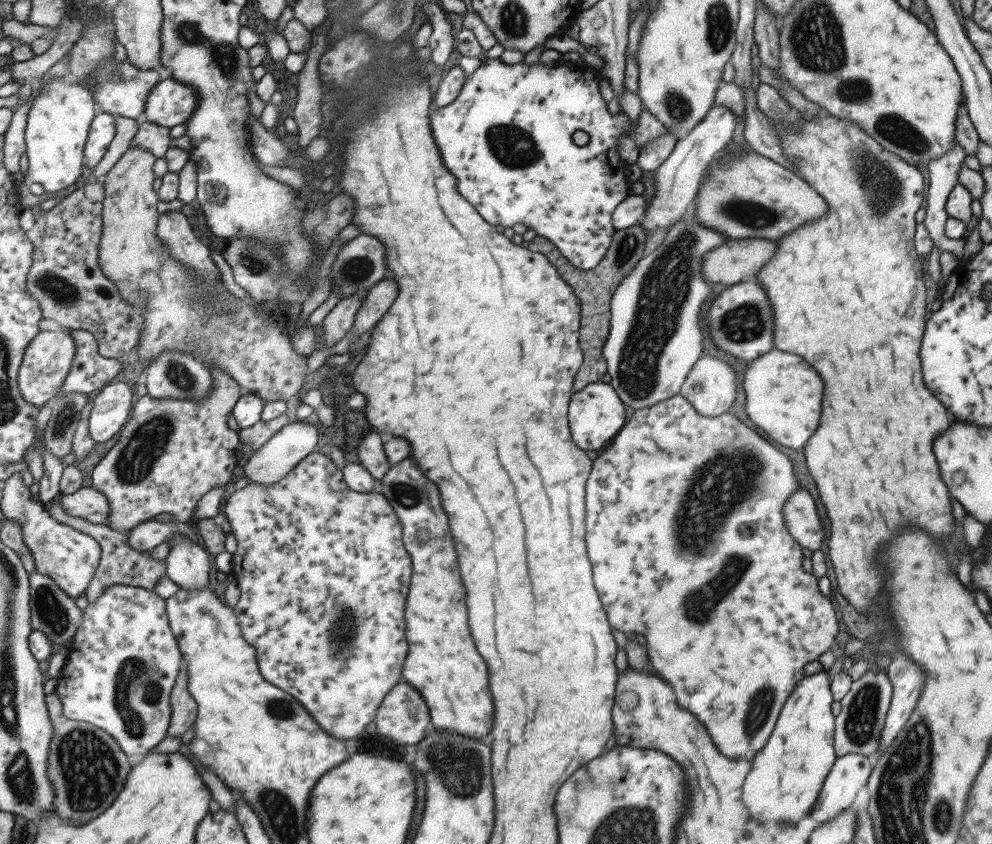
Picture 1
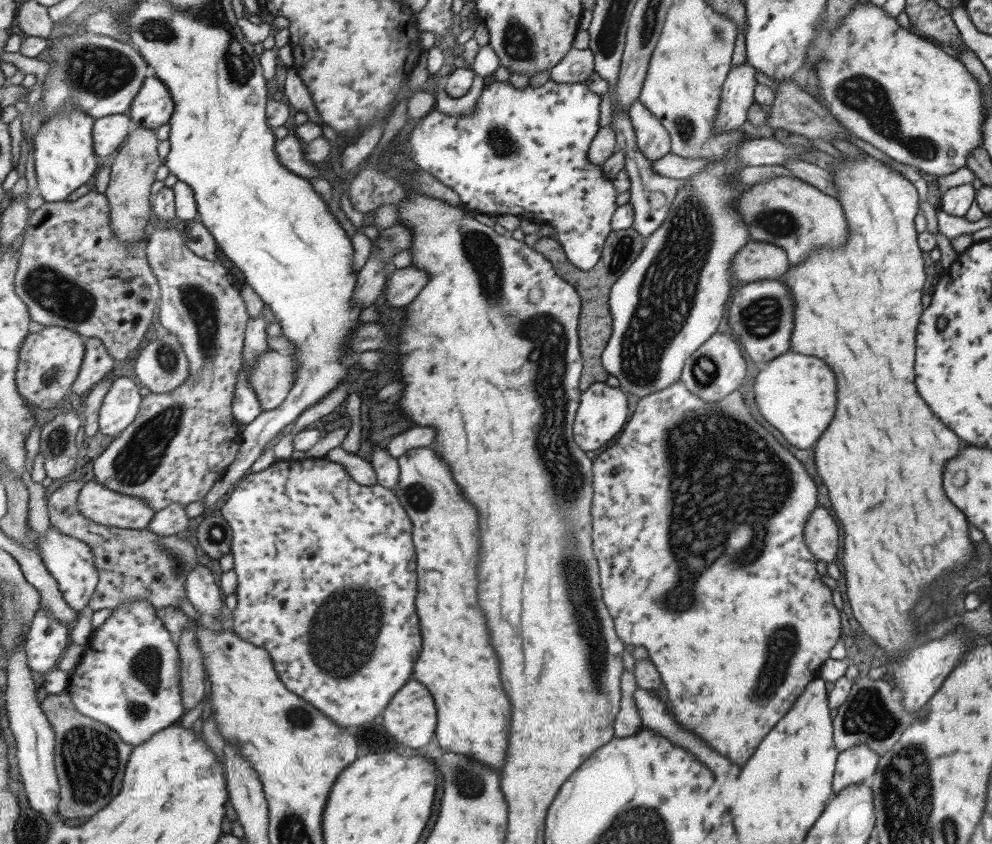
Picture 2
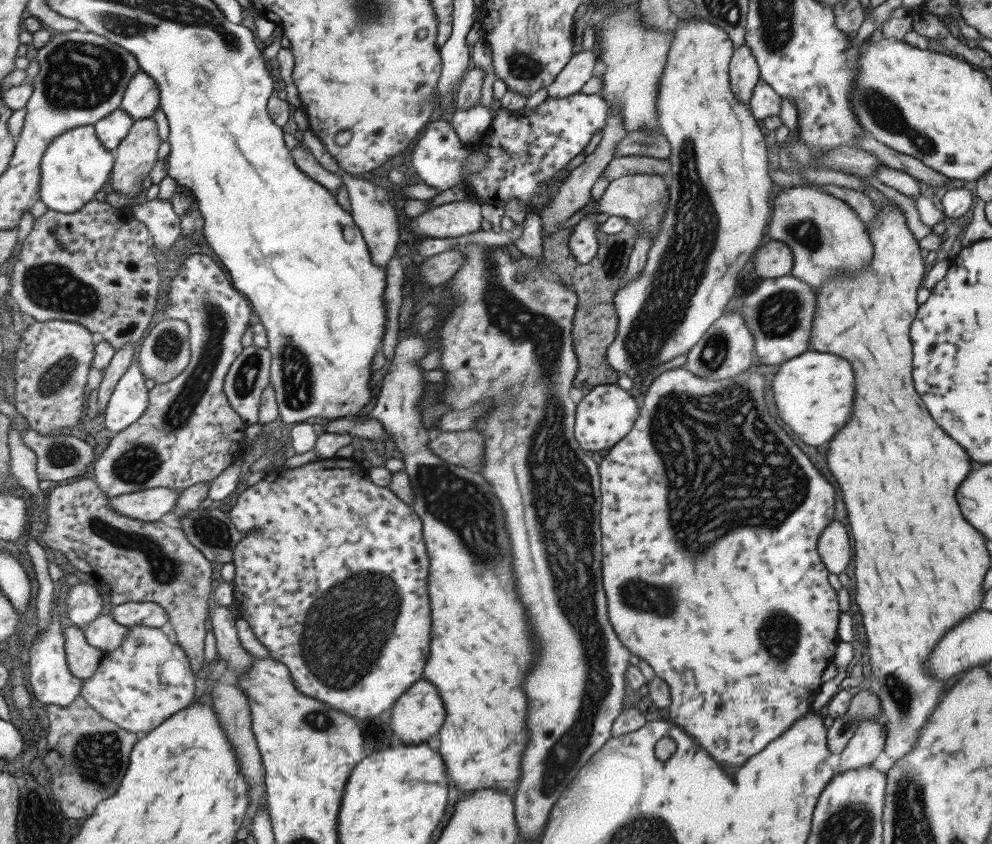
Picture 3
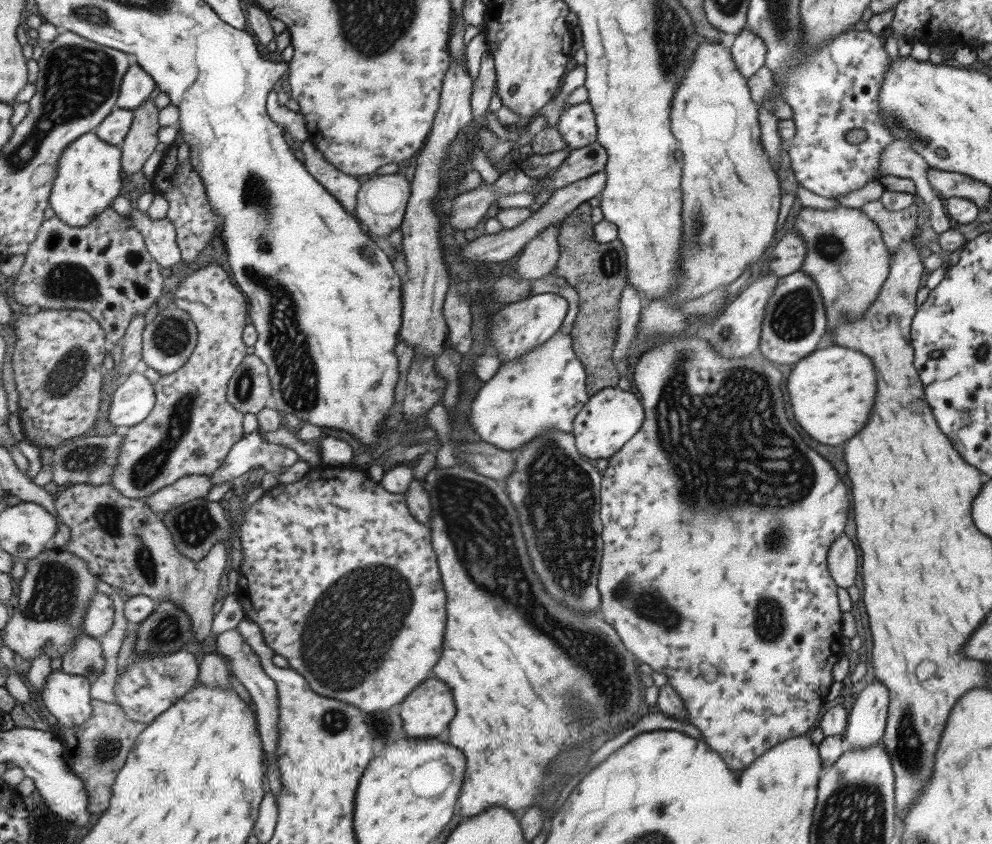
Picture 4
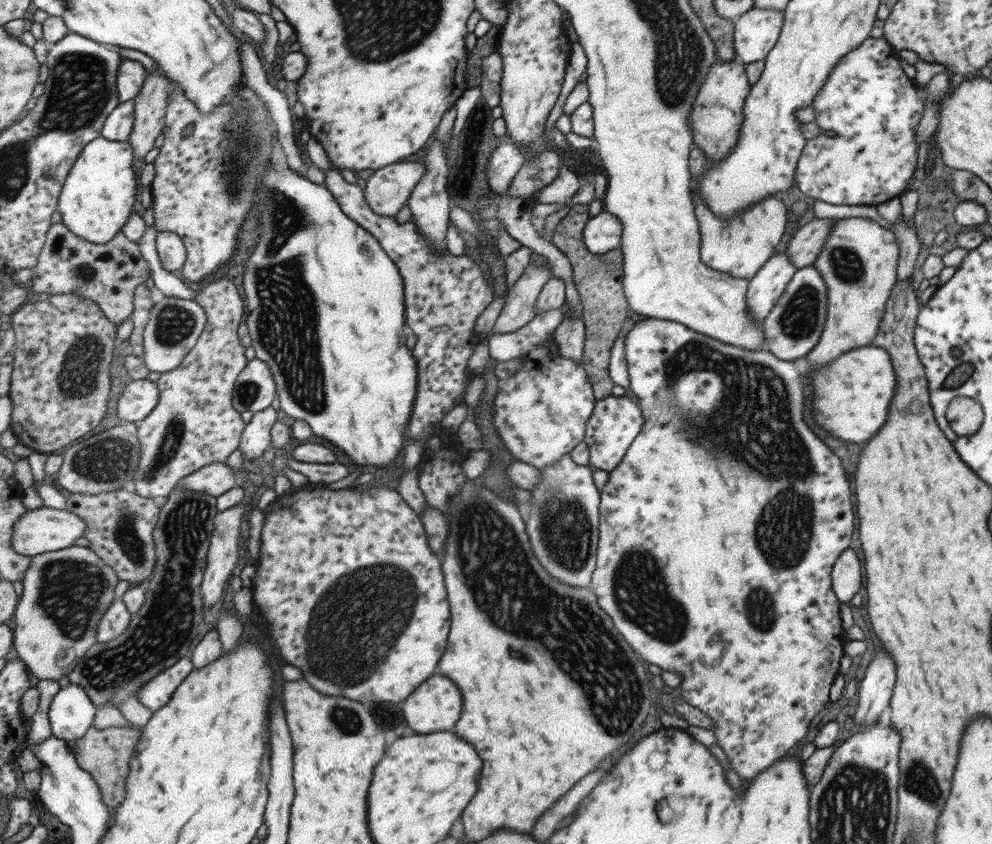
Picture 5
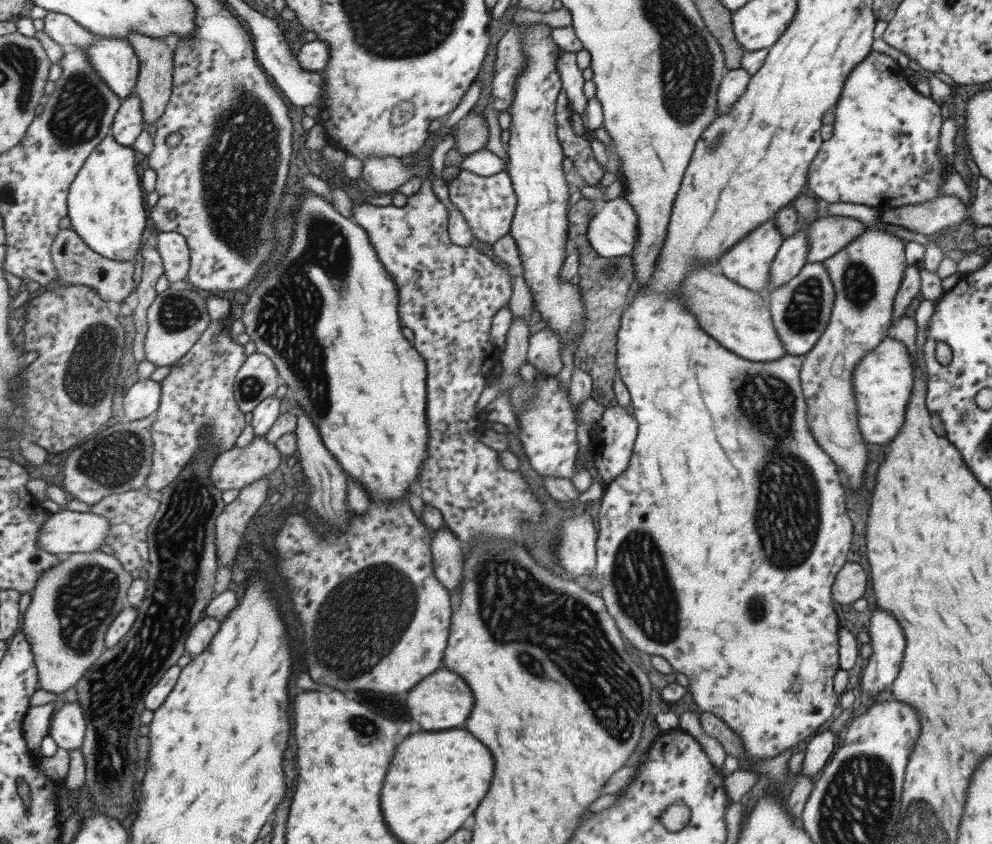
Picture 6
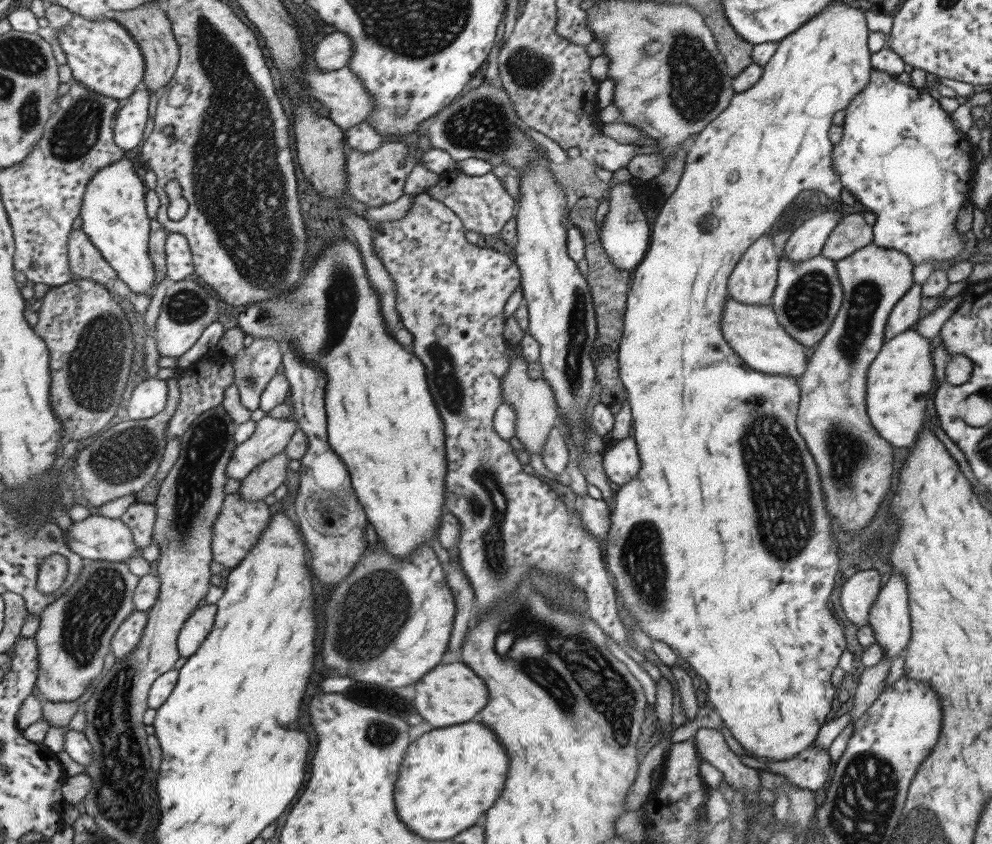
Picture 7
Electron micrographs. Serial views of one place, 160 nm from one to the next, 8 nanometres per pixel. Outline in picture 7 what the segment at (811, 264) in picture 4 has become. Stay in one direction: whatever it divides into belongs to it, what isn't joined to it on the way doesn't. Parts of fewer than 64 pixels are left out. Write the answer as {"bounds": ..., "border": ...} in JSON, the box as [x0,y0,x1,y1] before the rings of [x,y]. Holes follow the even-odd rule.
{"bounds":[797,243,913,532],"border":[[[871,243],[841,260],[834,261],[834,265],[841,291],[843,291],[842,301],[823,338],[809,351],[806,365],[797,380],[800,390],[797,430],[817,464],[821,492],[825,496],[827,514],[833,520],[833,527],[845,532],[861,532],[869,524],[879,504],[889,492],[893,462],[891,454],[893,446],[878,437],[866,413],[864,397],[866,370],[884,342],[883,333],[890,310],[913,286],[912,262],[899,250],[879,248]]]}

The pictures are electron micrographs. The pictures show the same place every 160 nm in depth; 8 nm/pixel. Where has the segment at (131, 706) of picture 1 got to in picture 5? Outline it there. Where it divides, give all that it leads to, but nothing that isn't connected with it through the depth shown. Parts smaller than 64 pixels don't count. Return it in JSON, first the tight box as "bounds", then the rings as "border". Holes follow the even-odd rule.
{"bounds":[137,657,196,713],"border":[[[192,657],[182,658],[176,665],[170,666],[160,675],[139,688],[137,698],[153,713],[163,709],[173,699],[176,690],[184,680],[196,670]]]}

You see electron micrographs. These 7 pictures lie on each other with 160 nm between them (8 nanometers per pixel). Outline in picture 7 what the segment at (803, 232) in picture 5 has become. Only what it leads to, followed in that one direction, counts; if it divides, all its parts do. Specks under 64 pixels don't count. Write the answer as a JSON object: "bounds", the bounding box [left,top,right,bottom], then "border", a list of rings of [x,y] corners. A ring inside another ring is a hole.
{"bounds":[821,213,872,261],"border":[[[859,213],[839,219],[821,248],[821,257],[838,261],[872,243],[872,228]]]}

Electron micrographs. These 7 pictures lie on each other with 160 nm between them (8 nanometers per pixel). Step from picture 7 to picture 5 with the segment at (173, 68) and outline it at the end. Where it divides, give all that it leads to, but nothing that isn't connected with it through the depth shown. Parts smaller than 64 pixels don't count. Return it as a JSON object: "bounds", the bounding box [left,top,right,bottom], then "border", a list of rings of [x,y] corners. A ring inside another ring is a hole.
{"bounds":[129,67,173,159],"border":[[[157,67],[156,70],[155,73],[148,74],[144,88],[135,98],[136,121],[129,141],[138,159],[145,158],[155,148],[155,142],[167,122],[167,86],[173,82],[160,68]]]}

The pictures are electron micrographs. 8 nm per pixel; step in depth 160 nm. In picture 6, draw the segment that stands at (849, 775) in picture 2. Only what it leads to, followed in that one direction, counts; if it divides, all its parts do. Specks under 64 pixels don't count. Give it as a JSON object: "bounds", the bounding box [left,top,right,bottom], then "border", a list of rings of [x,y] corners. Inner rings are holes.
{"bounds":[860,608,905,699],"border":[[[875,608],[869,621],[872,653],[865,660],[860,684],[871,699],[882,690],[890,690],[900,669],[905,641],[898,622],[888,612]]]}

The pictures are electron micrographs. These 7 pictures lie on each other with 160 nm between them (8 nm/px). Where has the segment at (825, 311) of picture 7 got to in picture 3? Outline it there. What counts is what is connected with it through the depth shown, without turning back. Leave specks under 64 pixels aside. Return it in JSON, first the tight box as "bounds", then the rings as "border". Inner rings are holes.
{"bounds":[737,275,814,365],"border":[[[792,275],[758,279],[738,298],[737,307],[753,337],[753,349],[761,365],[779,364],[809,351],[809,329],[814,313],[814,291]]]}

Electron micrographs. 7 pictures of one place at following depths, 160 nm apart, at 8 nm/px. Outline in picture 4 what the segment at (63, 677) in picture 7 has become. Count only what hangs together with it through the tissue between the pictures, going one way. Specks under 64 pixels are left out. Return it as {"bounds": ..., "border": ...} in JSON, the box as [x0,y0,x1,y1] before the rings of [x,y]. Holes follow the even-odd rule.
{"bounds":[2,548,100,662],"border":[[[48,548],[39,556],[29,559],[26,568],[27,574],[20,582],[19,604],[11,609],[11,618],[2,634],[4,644],[29,662],[33,662],[41,655],[64,658],[74,647],[76,636],[87,633],[84,630],[85,615],[92,598],[99,593],[97,582],[100,577],[89,570],[84,558],[79,558],[65,548]]]}

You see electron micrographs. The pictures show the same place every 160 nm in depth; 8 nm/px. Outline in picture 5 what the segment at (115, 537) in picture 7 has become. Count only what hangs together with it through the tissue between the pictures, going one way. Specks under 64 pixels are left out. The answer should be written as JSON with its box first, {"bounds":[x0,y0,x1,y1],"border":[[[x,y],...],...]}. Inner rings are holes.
{"bounds":[12,507,86,556],"border":[[[39,507],[26,512],[20,521],[16,522],[13,531],[12,545],[19,554],[37,556],[41,553],[56,551],[75,544],[77,538],[84,536],[86,522],[74,512],[51,507]]]}

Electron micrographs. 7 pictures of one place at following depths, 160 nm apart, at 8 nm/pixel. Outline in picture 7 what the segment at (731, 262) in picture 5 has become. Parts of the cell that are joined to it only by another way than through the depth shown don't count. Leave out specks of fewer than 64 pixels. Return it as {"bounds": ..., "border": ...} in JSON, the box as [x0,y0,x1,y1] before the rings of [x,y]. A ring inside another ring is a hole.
{"bounds":[727,235,778,306],"border":[[[762,235],[734,264],[727,280],[728,294],[737,302],[769,306],[777,269],[778,258],[771,236]]]}

